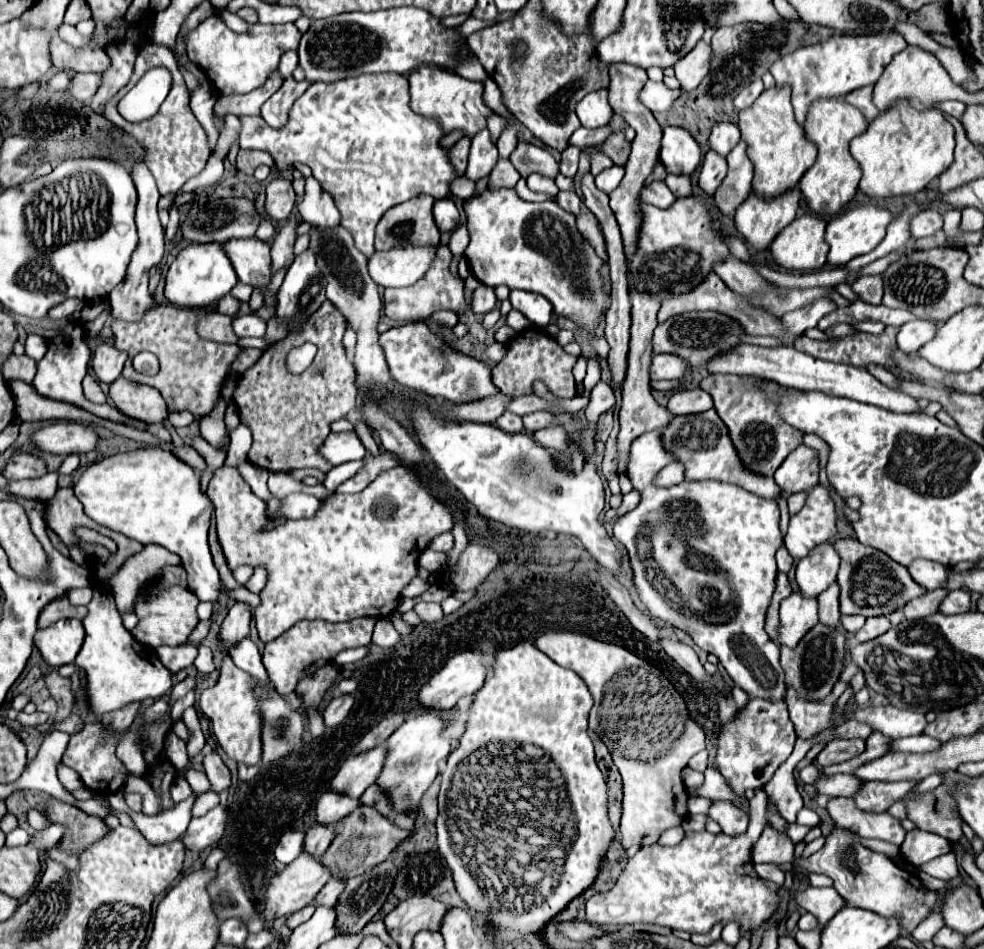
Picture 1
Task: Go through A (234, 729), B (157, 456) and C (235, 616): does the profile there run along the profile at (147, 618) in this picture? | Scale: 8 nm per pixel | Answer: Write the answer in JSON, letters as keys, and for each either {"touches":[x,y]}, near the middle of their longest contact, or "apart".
{"A":"apart","B":{"touches":[194,594]},"C":"apart"}

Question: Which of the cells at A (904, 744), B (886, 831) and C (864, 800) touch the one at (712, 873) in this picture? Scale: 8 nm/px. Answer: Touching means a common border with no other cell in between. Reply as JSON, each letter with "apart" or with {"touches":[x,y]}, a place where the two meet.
{"A":"apart","B":"apart","C":"apart"}

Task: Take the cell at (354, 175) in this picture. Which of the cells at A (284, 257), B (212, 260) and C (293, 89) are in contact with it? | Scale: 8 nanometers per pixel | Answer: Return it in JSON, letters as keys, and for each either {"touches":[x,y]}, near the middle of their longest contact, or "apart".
{"A":"apart","B":"apart","C":{"touches":[288,116]}}

